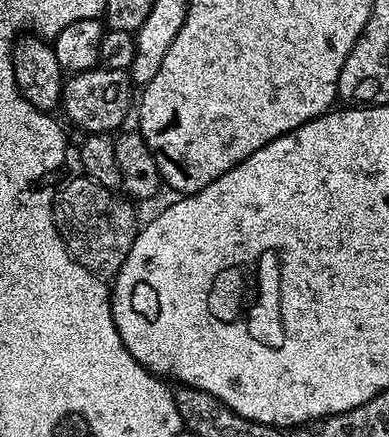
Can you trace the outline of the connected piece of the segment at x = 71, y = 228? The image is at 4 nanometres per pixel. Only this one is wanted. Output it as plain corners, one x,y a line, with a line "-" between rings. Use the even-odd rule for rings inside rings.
78,176
56,191
53,222
70,255
98,278
109,280
117,275
123,260
127,260
127,252
131,252
131,244
135,244
139,221
132,205
134,203
117,190
109,190
90,178

